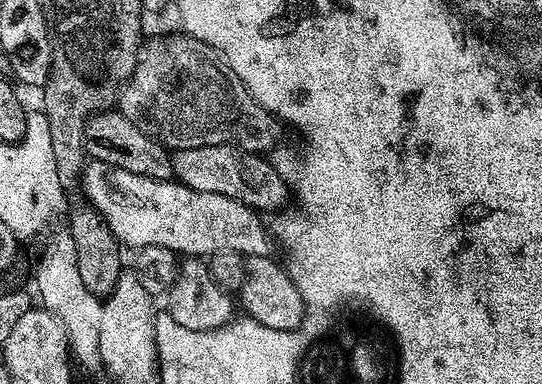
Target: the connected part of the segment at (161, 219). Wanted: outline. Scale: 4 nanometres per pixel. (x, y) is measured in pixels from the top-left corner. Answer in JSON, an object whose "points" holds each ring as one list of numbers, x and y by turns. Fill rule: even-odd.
{"points":[[91,159,85,165,80,177,80,188,86,191,86,196,90,199,87,200,89,207,96,209,106,219,106,224,112,230,119,245,127,249,130,247,134,248,133,250,141,250,148,246,164,246,186,258,209,258,220,250,240,252,246,258,275,255,276,241,270,235,270,229,264,223,263,217,256,214,253,208,249,208,238,200,224,198,224,194,204,194,173,182,171,179,153,180,96,159]]}

